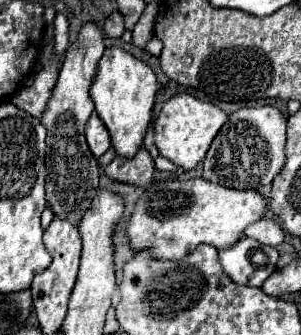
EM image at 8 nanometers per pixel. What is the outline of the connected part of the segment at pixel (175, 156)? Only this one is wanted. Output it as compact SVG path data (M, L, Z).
M179 93L163 103L163 109L153 123L155 145L165 159L173 161L183 169L193 169L197 163L203 161L213 137L217 135L217 131L223 127L225 121L227 115L217 105L205 103L187 93Z

